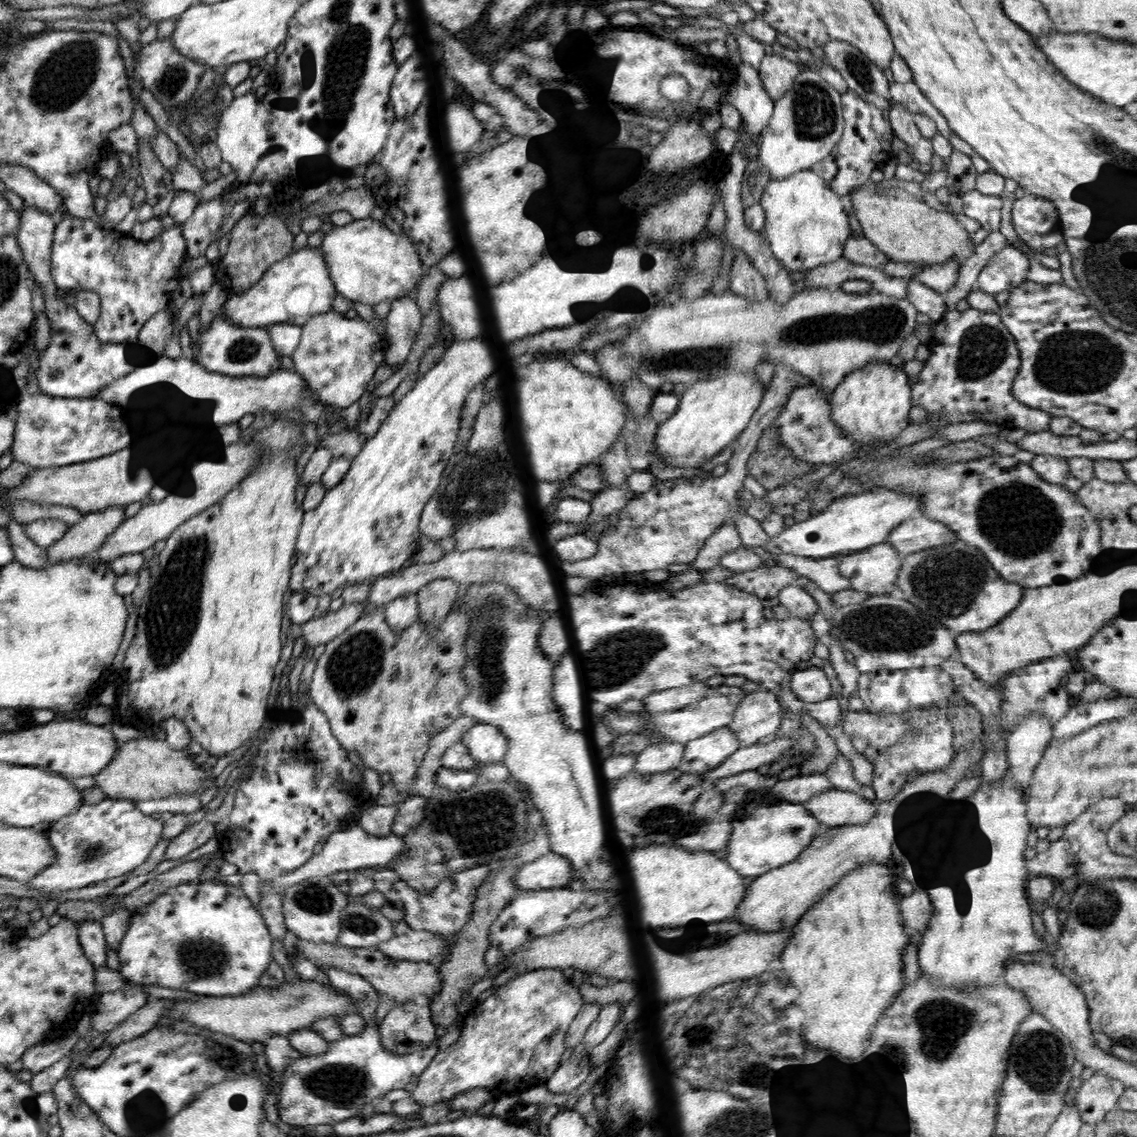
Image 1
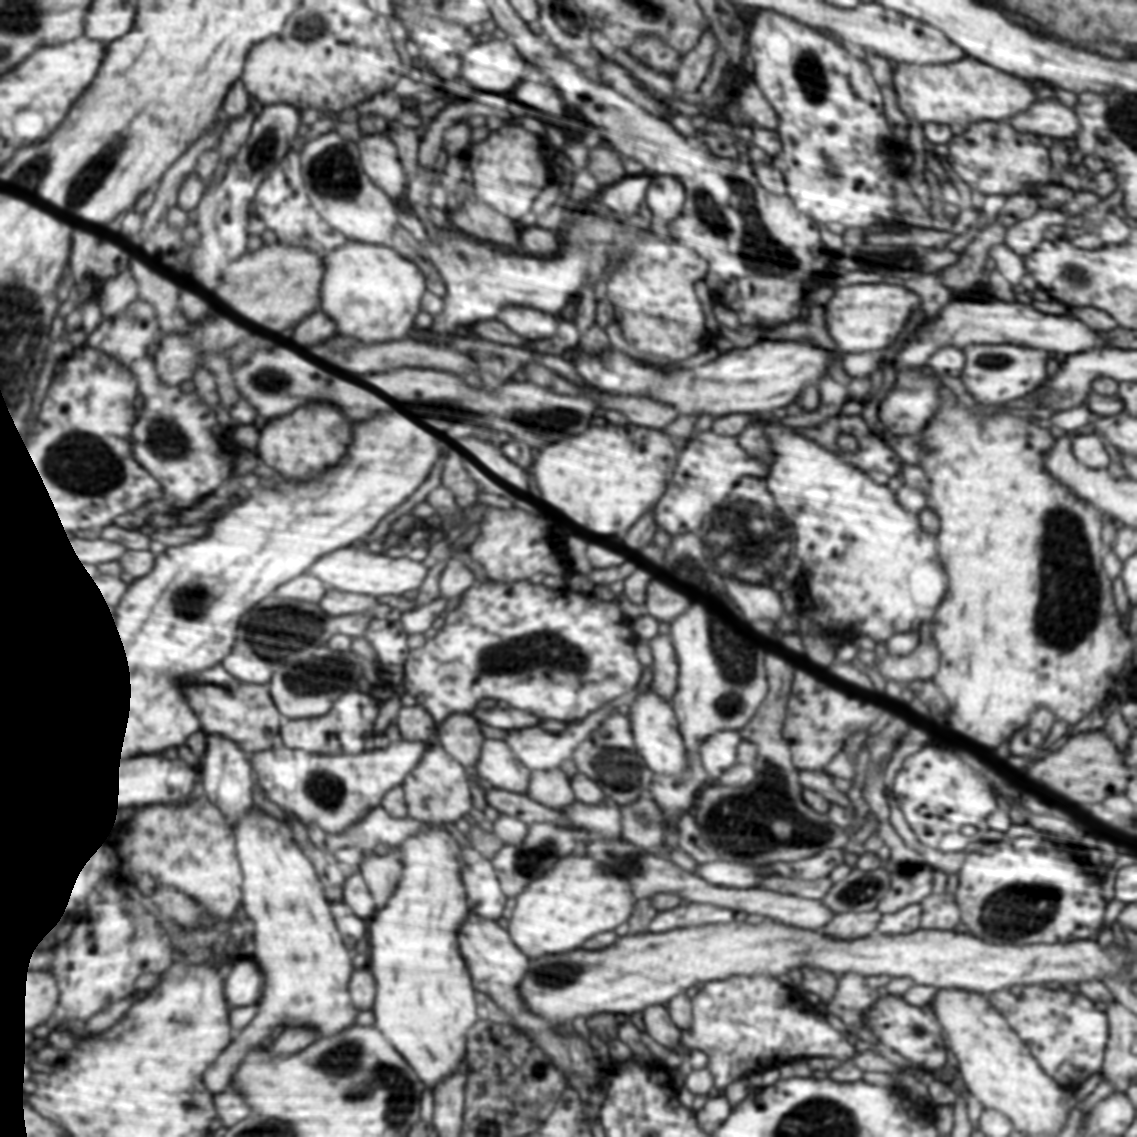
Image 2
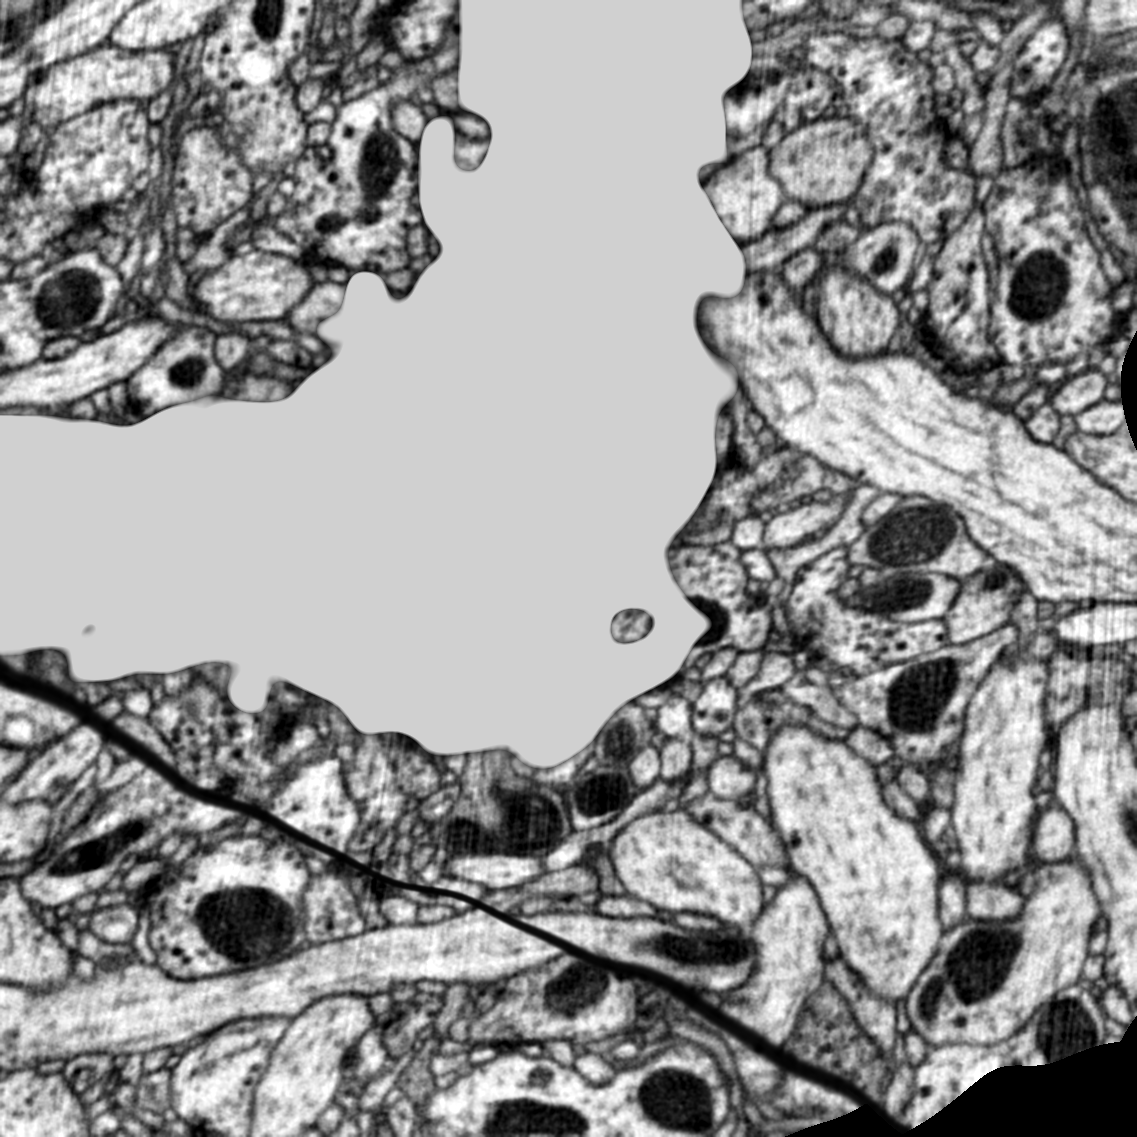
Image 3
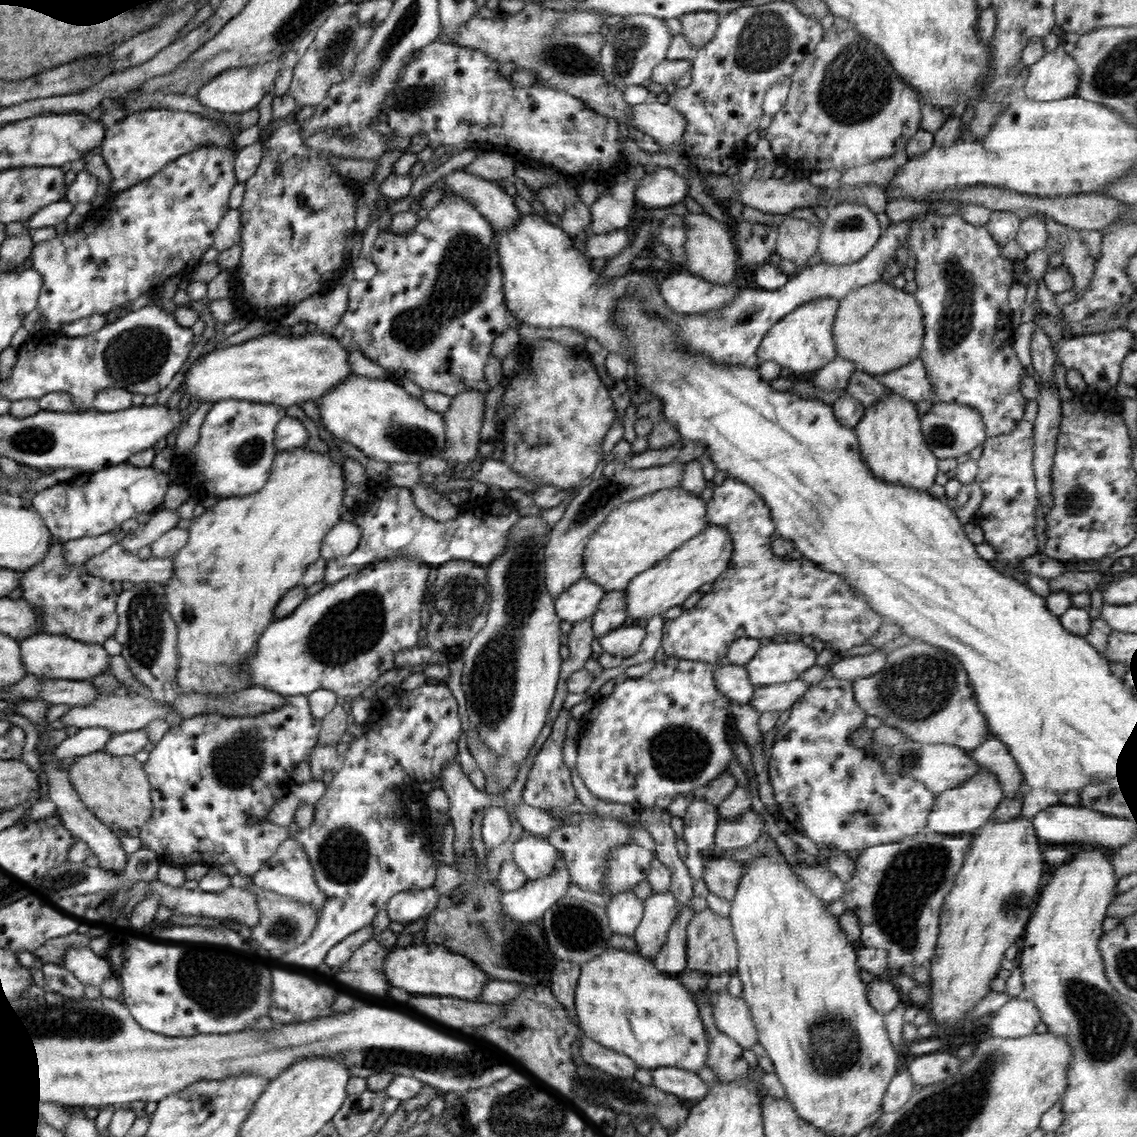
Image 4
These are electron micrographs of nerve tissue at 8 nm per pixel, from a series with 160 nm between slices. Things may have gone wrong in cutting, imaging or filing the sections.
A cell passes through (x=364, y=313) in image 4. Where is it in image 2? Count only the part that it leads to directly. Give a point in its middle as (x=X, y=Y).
(x=744, y=231)

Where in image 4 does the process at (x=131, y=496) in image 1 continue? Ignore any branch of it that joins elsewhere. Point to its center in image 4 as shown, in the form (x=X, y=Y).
(x=4, y=531)

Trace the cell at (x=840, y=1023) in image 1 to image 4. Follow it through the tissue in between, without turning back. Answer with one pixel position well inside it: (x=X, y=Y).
(x=800, y=982)

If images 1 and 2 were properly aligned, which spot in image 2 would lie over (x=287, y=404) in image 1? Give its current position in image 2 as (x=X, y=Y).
(x=968, y=419)

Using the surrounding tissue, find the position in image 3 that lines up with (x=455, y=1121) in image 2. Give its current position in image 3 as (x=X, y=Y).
(x=883, y=1073)

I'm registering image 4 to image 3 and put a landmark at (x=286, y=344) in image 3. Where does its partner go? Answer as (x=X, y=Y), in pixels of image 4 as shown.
(x=336, y=442)

